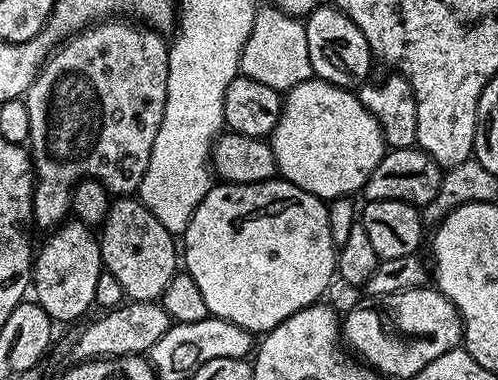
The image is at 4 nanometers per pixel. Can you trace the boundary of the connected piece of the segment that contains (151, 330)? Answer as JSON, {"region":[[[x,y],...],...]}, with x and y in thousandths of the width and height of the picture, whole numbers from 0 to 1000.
{"region":[[[257,789],[239,811],[213,816],[199,832],[207,834],[195,837],[193,845],[177,842],[177,855],[153,882],[151,900],[143,908],[143,929],[153,953],[293,932],[315,903],[315,892],[323,892],[323,882],[339,871],[347,850],[319,792]]]}

